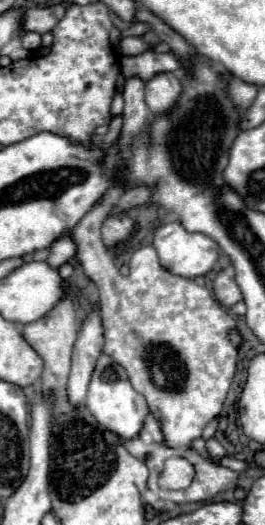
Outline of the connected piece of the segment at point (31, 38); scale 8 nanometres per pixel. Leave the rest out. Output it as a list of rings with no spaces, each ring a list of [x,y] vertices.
[[[23,32],[23,48],[33,52],[41,46],[41,36],[37,32]]]

